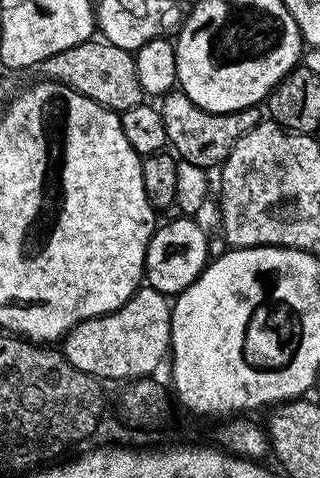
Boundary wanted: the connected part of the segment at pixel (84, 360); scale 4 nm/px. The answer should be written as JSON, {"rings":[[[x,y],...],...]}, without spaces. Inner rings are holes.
{"rings":[[[141,286],[118,310],[73,326],[62,341],[62,351],[70,366],[78,366],[78,370],[101,382],[131,382],[140,377],[151,377],[163,360],[165,363],[171,342],[172,304],[169,297],[153,288]]]}

